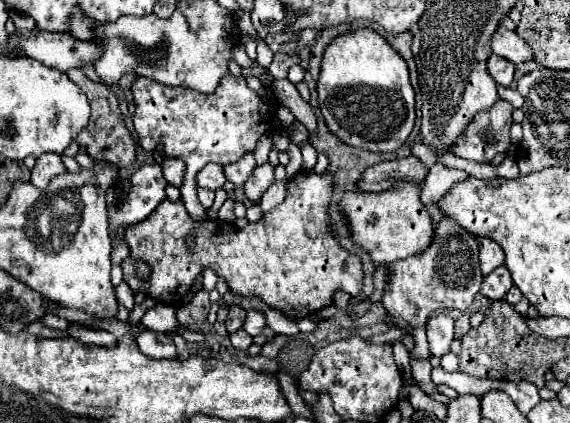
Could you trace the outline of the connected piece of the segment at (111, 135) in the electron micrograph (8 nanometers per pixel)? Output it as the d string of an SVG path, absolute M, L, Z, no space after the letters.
M86 77L82 81L76 81L76 83L86 93L88 101L90 101L90 107L92 107L90 123L80 133L80 137L76 137L76 143L80 143L80 145L84 143L88 147L90 157L104 157L106 161L112 161L120 169L134 165L134 161L136 161L136 141L132 139L132 133L128 131L128 127L124 123L124 115L118 107L118 99L116 99L114 91L110 87L106 87L104 83L94 83Z

